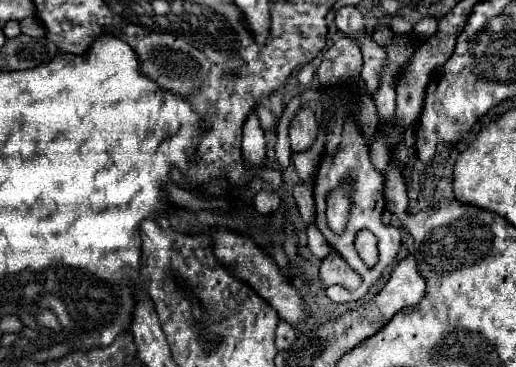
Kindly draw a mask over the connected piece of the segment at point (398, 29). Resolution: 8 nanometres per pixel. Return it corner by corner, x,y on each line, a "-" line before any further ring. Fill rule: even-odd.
395,16
392,18
392,31
396,35
409,34
412,32
413,27
404,18

